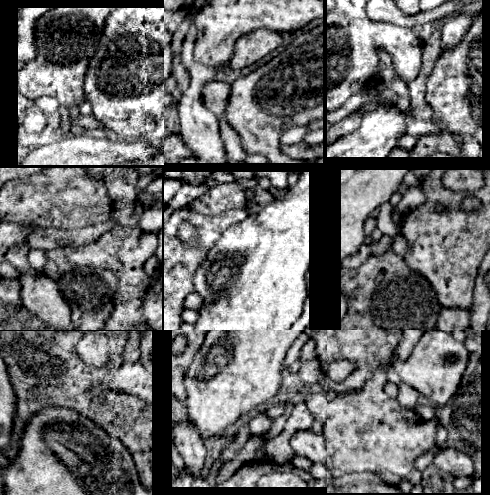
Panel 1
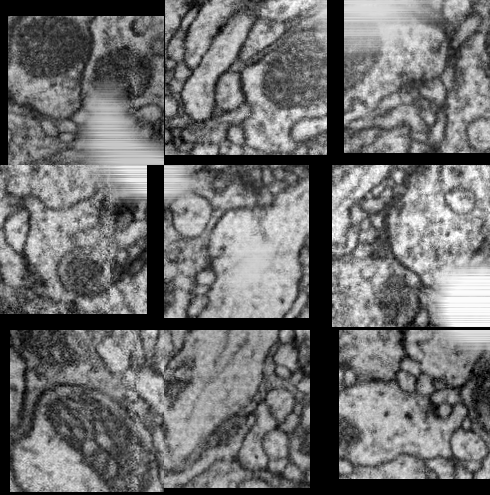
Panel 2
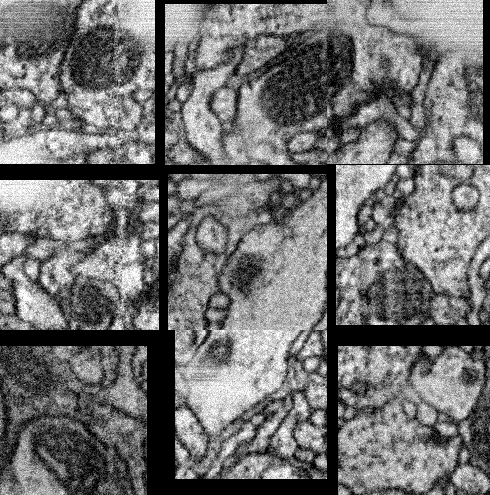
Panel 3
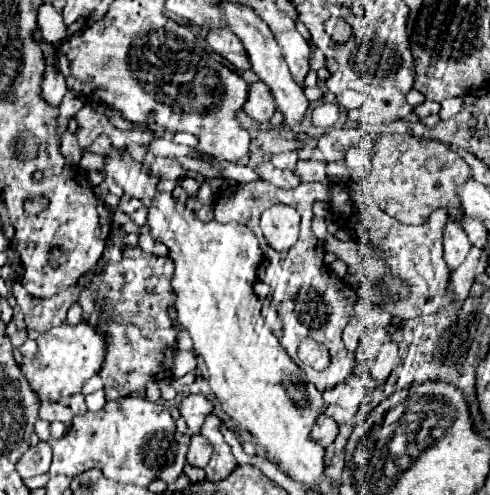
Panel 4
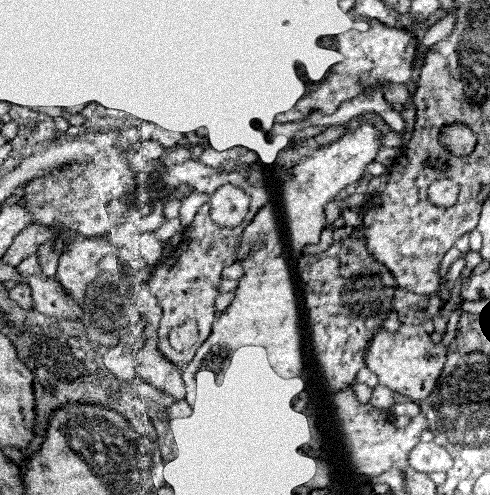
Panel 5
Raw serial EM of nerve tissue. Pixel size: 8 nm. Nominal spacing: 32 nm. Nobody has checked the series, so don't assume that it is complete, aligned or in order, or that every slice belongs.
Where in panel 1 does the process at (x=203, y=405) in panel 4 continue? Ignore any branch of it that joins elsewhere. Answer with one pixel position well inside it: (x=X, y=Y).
(x=318, y=405)

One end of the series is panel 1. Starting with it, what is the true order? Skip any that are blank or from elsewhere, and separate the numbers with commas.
1, 3, 5, 2, 4

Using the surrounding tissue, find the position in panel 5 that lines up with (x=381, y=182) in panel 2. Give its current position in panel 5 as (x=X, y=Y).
(x=356, y=177)

